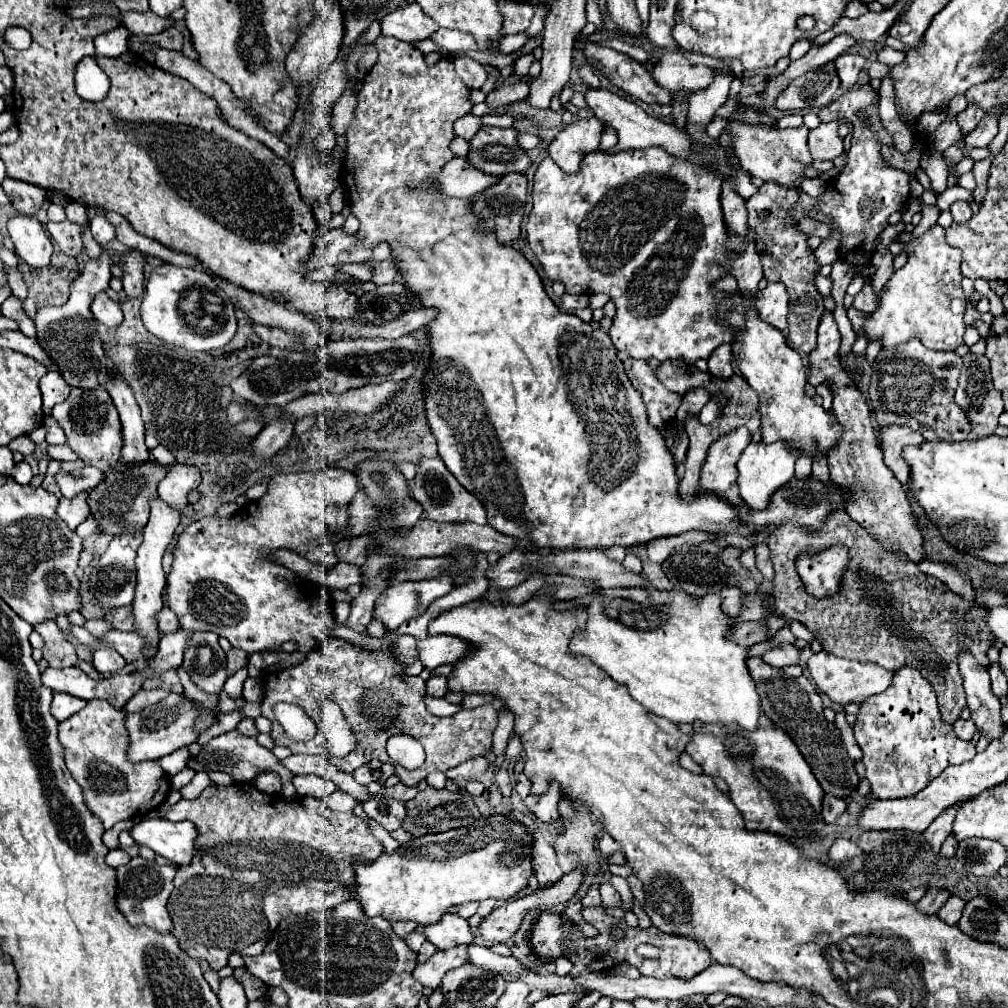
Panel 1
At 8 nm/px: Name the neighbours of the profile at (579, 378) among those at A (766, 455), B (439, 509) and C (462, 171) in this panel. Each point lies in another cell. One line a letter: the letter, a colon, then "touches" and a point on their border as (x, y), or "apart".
A: touches (772, 495)
B: touches (465, 488)
C: touches (441, 188)

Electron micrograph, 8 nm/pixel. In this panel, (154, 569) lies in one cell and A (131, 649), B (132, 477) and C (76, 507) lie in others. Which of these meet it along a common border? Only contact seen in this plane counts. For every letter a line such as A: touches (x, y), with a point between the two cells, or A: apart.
A: touches (145, 644)
B: touches (149, 510)
C: apart

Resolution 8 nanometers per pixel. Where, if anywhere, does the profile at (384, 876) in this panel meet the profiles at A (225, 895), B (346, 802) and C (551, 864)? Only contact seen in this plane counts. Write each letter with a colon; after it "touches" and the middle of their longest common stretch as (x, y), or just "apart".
A: touches (354, 879)
B: apart
C: touches (531, 850)

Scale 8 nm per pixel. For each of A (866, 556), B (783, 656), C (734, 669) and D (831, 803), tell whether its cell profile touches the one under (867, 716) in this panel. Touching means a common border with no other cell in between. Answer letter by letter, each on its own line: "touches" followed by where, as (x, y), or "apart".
A: touches (932, 688)
B: apart
C: apart
D: apart

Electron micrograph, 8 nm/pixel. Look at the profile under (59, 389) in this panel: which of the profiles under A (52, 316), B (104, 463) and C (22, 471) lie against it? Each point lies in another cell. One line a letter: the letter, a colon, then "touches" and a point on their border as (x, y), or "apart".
A: touches (63, 378)
B: touches (60, 402)
C: apart

